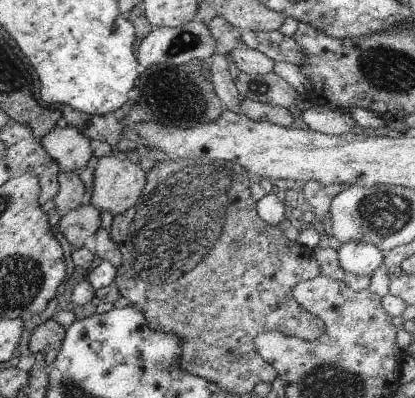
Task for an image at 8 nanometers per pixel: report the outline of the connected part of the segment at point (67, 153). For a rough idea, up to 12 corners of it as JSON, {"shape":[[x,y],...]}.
{"shape":[[54,127],[40,139],[64,172],[84,169],[91,139]]}

